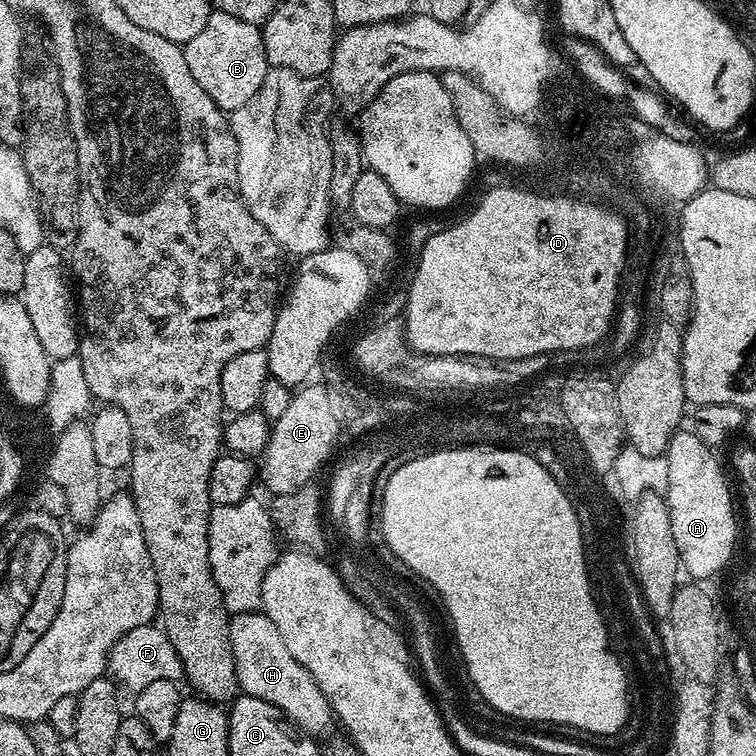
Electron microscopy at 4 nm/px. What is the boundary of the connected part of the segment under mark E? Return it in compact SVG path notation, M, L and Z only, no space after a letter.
M303 387L293 395L290 406L272 424L272 433L262 453L264 468L259 469L258 476L266 487L276 496L285 496L294 490L305 487L308 480L316 471L325 467L323 458L328 452L329 444L336 432L334 421L331 419L328 409L327 396L320 388L311 388L311 391Z

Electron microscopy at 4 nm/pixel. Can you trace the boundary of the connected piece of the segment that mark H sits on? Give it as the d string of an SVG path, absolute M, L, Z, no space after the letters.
M263 611L235 613L229 619L228 629L239 691L243 695L262 698L262 702L281 708L287 718L307 735L319 736L334 724L332 707L322 690L318 690L318 682L314 682L312 675L297 662L294 654L286 650L286 642L282 642L278 626L274 626Z

